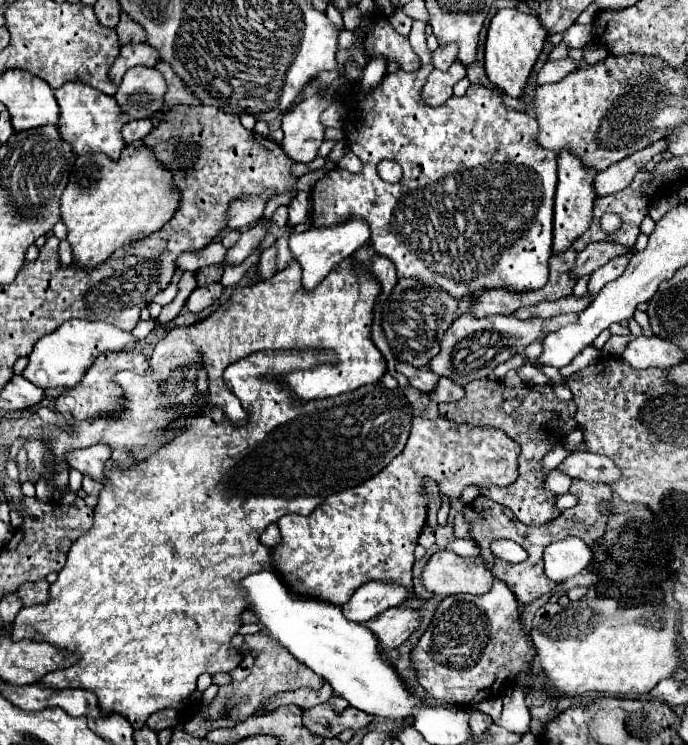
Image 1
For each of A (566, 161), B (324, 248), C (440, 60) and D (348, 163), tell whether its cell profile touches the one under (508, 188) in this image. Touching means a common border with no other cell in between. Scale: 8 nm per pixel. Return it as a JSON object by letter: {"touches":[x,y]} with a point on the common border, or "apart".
{"A":{"touches":[553,204]},"B":{"touches":[346,221]},"C":{"touches":[430,60]},"D":{"touches":[358,158]}}

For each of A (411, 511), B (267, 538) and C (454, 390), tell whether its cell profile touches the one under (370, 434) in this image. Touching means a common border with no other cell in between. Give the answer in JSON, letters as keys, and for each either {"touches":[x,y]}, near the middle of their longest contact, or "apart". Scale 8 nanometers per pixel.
{"A":{"touches":[357,484]},"B":{"touches":[260,535]},"C":"apart"}

